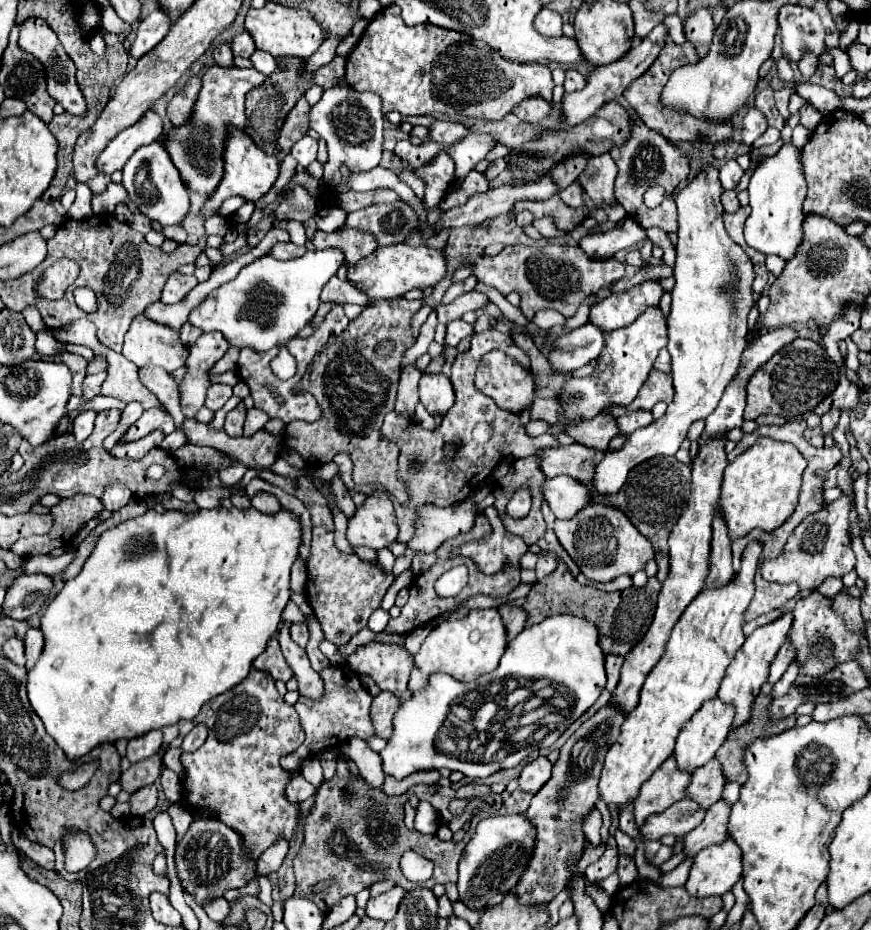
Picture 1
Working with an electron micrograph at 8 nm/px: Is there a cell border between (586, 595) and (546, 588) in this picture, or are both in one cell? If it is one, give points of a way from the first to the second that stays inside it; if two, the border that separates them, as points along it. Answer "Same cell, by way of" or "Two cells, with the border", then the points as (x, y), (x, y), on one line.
Same cell, by way of (566, 590)

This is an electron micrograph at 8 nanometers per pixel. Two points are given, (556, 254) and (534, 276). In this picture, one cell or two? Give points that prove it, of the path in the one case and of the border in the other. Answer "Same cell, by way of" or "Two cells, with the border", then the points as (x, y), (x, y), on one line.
Same cell, by way of (540, 261)

